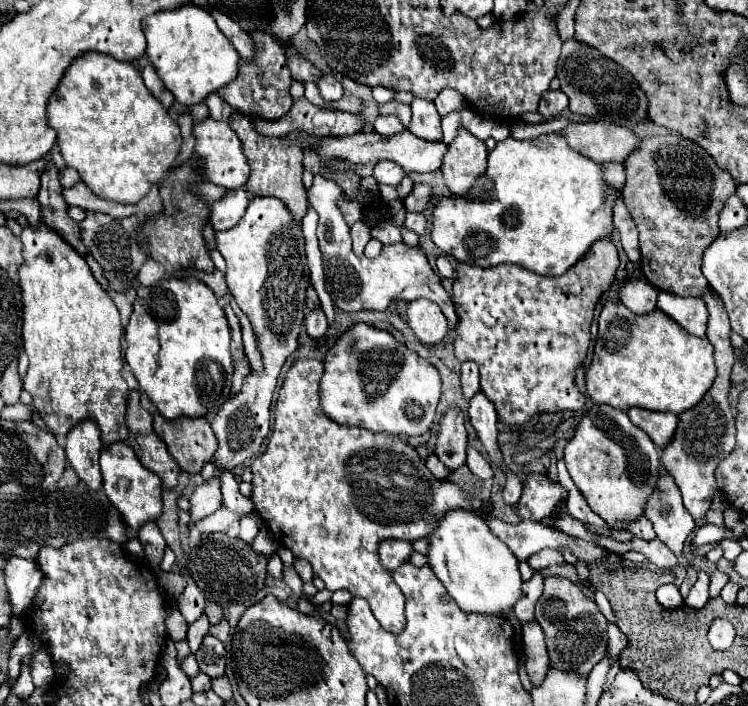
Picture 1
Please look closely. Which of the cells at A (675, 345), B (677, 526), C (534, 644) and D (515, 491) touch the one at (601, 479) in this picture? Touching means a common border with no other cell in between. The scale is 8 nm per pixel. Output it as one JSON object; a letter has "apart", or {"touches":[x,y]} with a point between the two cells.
{"A":{"touches":[610,405]},"B":{"touches":[653,492]},"C":"apart","D":"apart"}

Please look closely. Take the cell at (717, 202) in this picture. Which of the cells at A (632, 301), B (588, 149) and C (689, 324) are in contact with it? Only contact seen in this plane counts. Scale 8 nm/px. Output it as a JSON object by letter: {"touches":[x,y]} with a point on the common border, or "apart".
{"A":{"touches":[652,284]},"B":{"touches":[634,152]},"C":{"touches":[679,296]}}

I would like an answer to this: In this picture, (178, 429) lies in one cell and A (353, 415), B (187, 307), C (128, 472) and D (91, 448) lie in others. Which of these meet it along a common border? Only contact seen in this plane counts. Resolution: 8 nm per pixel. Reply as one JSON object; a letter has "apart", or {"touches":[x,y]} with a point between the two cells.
{"A":"apart","B":{"touches":[178,416]},"C":"apart","D":"apart"}

